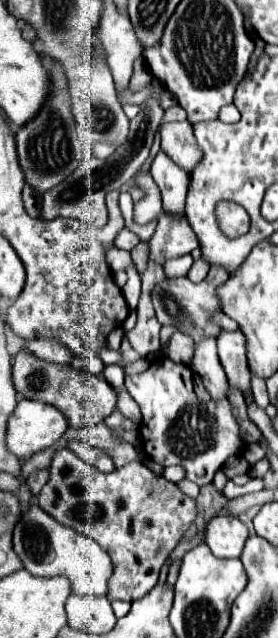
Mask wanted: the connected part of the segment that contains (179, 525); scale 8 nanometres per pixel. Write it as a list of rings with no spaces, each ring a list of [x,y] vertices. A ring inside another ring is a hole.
[[[60,448],[52,456],[48,472],[50,472],[50,480],[44,484],[44,488],[40,490],[36,498],[38,506],[50,516],[54,516],[54,520],[58,520],[60,524],[66,524],[90,536],[108,552],[108,556],[112,558],[112,566],[114,566],[114,572],[108,584],[108,598],[134,602],[142,598],[148,590],[152,590],[158,582],[162,564],[166,562],[170,552],[176,548],[176,544],[182,540],[186,530],[198,518],[198,502],[186,496],[178,488],[178,484],[166,480],[160,474],[154,474],[142,462],[130,462],[106,474],[86,464],[84,460],[80,460],[70,448]]]

